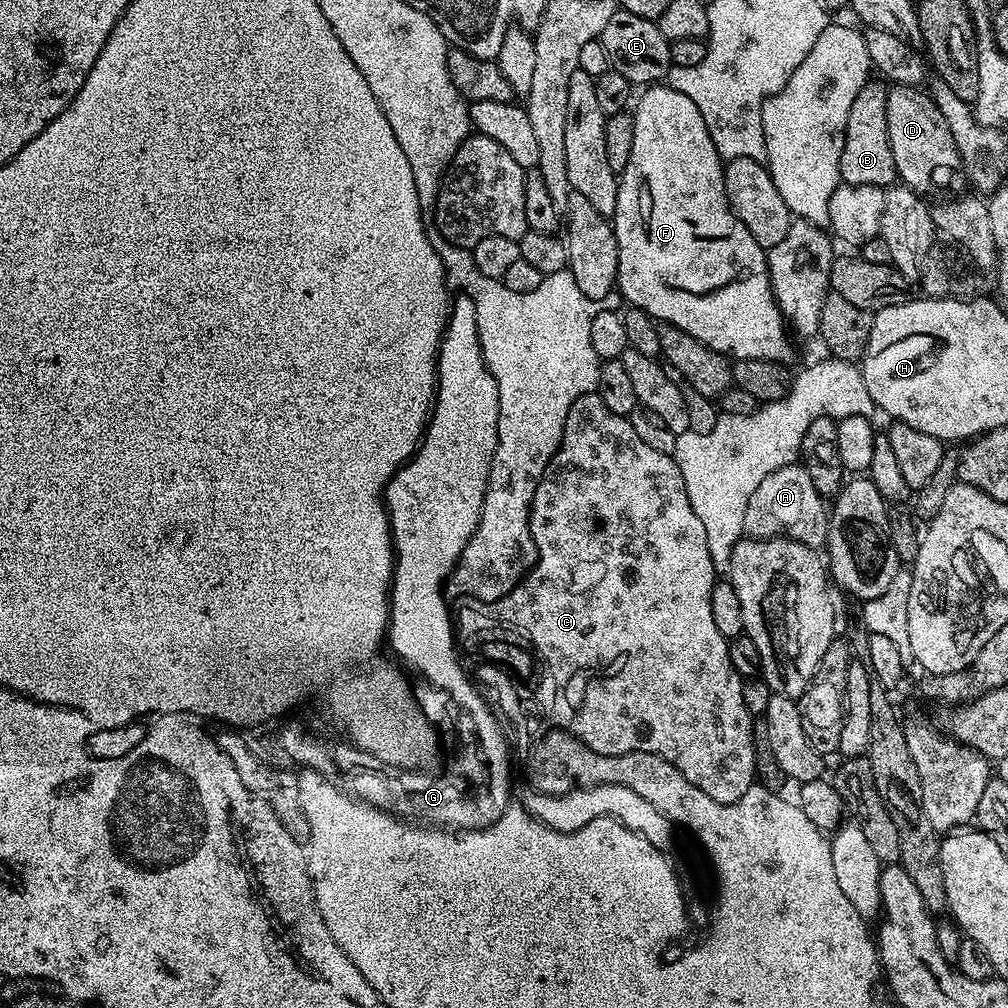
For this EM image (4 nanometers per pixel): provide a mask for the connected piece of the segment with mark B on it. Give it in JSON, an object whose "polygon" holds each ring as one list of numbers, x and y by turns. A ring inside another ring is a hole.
{"polygon":[[872,78,858,90,858,98,854,98,850,106,850,114,844,127,844,145,840,159,840,179,845,184,854,186,878,186,887,189,897,183,898,177,894,166,894,150,890,146,890,134,886,130,886,98,889,85,883,79]]}

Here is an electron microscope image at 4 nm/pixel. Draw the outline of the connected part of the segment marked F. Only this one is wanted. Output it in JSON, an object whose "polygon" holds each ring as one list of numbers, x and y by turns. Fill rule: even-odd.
{"polygon":[[657,82,645,87,644,92,634,104,634,147,630,149,630,162,626,162,626,170,619,177,620,189,618,190,618,206,615,216,611,217,612,228,616,231,618,242,618,274,616,275,616,288,629,301,631,307,641,308,647,316,657,322,672,324,678,330,686,330,698,342,702,342,710,350,721,352,733,361,749,360,779,360,788,362,792,356,792,344,788,341,789,333,786,331,784,315,780,313,780,307,770,286,770,274,768,273,768,253,762,245,746,230,744,223,732,212,728,204,728,195,724,189,724,164,721,161,718,150,710,138,710,130,706,130,706,122,702,122,702,114,698,114,698,106,686,98,678,90,668,87,667,83]]}

